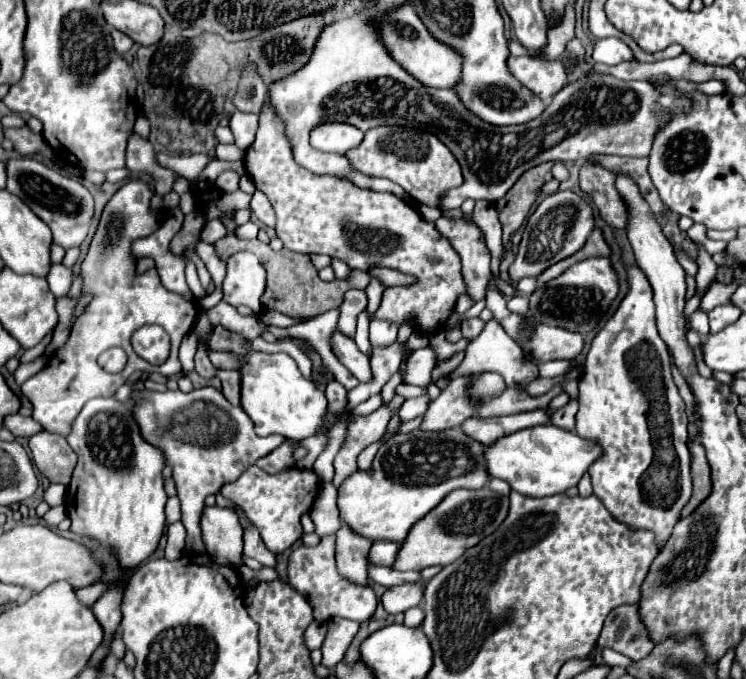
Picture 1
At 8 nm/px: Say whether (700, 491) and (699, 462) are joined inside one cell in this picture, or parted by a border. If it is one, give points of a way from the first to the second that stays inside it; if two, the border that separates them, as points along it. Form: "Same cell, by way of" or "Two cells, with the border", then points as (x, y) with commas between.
Same cell, by way of (699, 477)

